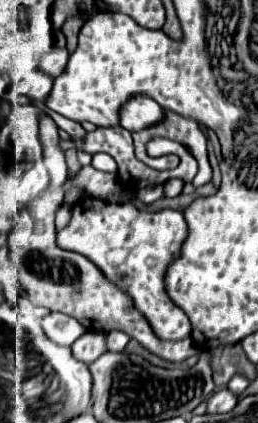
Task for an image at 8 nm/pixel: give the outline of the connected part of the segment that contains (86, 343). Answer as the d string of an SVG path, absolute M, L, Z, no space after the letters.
M88 331L72 343L72 355L84 363L92 363L104 351L106 351L106 335L98 331Z

